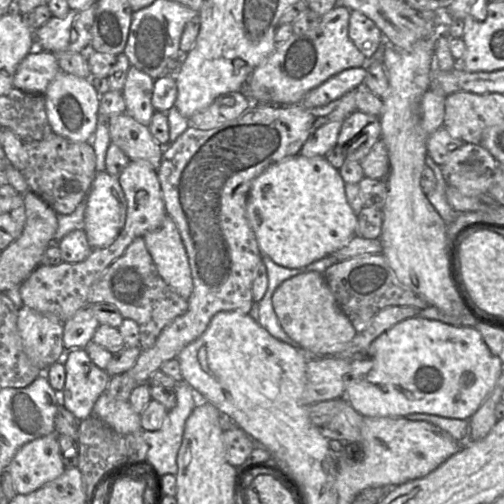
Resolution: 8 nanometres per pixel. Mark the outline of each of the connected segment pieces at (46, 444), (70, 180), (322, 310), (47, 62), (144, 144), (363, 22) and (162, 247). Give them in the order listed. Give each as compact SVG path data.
M56 433L24 444L7 466L17 494L30 494L65 470Z
M54 132L43 140L23 142L27 164L22 172L28 191L35 193L56 214L69 215L86 199L96 175L96 156L90 143L76 142Z
M309 271L285 280L275 290L272 305L285 333L314 357L335 356L357 334L338 305L323 273Z
M33 49L17 67L13 86L26 93L44 94L48 85L60 72L52 52Z
M125 112L109 117L108 130L111 143L118 146L131 161L144 161L155 170L159 168L164 146L154 140L148 126Z
M357 10L350 12L348 34L357 49L368 60L384 43L384 36L375 22Z
M166 215L161 226L147 232L143 238L159 276L175 293L187 300L193 291L191 271L173 220Z

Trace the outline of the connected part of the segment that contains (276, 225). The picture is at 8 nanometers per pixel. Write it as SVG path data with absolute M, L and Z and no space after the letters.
M300 153L269 166L253 181L247 199L246 216L255 234L259 249L262 253L262 257L268 256L276 264L289 269L304 268L313 262L335 253L353 236L356 235L358 221L358 215L354 213L347 201L345 193L345 182L342 179L339 171L327 161L325 156L305 157Z

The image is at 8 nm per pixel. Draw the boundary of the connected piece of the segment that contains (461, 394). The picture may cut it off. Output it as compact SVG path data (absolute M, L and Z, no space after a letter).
M421 316L392 326L357 358L350 360L345 398L364 417L428 413L469 420L502 370L500 358L491 352L478 330Z

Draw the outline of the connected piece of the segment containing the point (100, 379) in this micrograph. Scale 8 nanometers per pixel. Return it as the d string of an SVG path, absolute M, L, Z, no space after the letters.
M71 349L61 359L66 382L60 393L62 405L78 420L93 415L93 407L110 381L105 370L97 367L85 349Z

